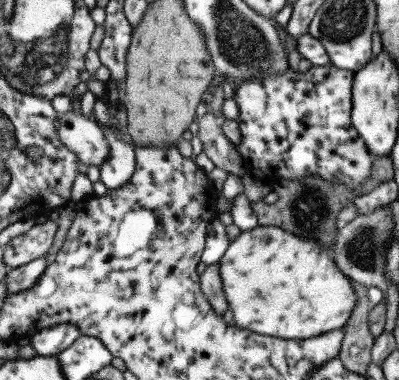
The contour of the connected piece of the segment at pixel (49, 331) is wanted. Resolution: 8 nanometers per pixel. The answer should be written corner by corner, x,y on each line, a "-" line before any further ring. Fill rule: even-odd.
58,324
39,330
31,339
31,346
37,356
58,356
81,336
78,327
72,324

